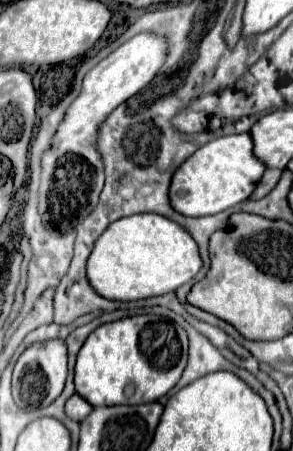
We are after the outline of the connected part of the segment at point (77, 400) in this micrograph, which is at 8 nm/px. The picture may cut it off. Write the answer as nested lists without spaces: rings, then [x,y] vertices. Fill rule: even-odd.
[[[74,393],[66,401],[66,415],[74,421],[84,421],[84,417],[88,417],[90,411],[92,411],[92,405],[84,397],[80,397],[78,393]]]

